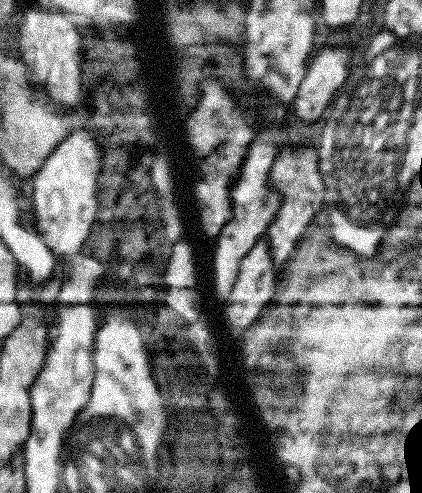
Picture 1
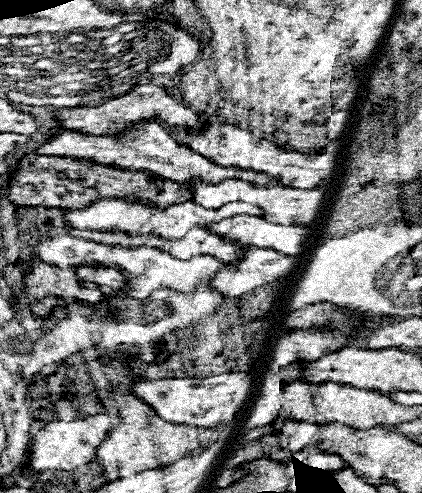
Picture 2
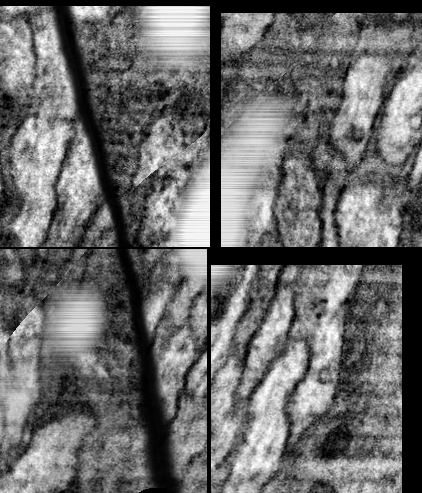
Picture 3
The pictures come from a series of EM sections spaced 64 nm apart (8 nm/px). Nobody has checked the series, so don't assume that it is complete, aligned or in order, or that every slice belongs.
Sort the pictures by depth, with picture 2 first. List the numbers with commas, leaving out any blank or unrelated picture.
2, 1, 3

